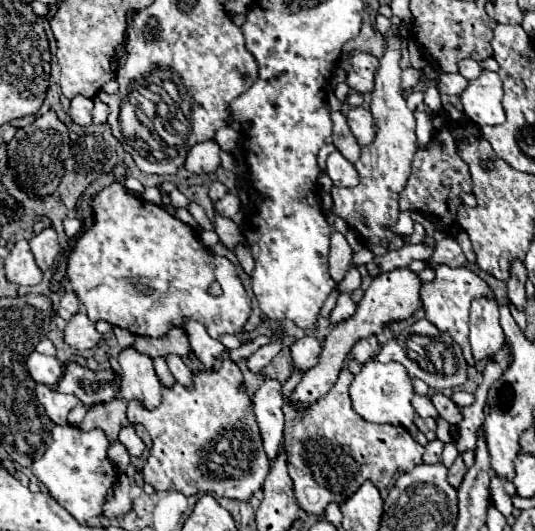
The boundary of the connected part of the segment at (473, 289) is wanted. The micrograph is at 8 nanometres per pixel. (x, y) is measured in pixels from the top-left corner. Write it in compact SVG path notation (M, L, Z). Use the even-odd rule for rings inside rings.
M439 266L435 270L435 280L431 282L423 282L421 286L421 302L425 308L425 318L437 326L437 330L441 330L443 334L449 334L463 350L463 356L467 360L467 364L475 364L473 356L471 356L471 346L467 340L469 334L469 306L473 298L479 298L481 294L491 294L491 288L479 278L475 276L471 270L467 270L465 266L461 268L449 268L449 266Z

